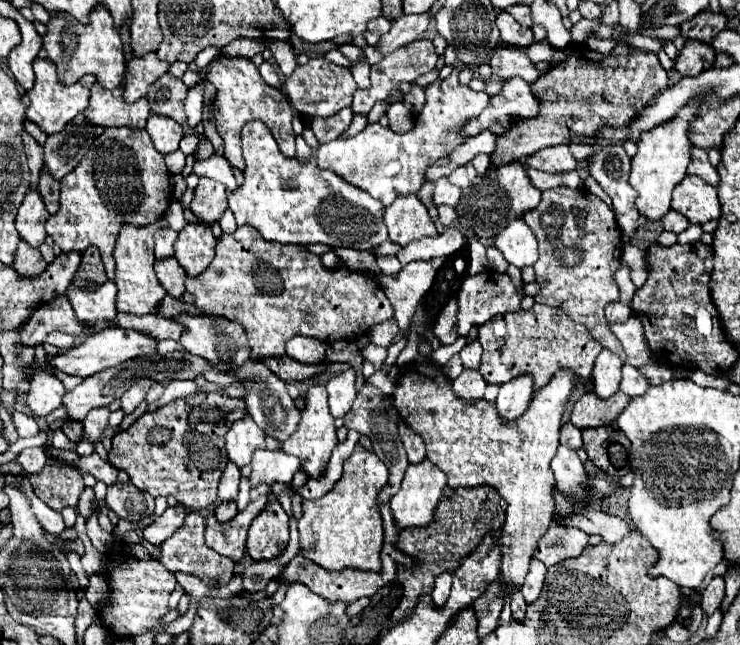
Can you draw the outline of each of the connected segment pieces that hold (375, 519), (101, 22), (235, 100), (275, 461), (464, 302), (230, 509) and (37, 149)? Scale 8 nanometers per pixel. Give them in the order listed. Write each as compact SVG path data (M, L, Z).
M358 444L344 462L342 478L334 488L318 500L302 502L302 518L298 520L300 554L328 570L344 566L360 570L380 570L380 550L384 542L384 526L376 496L388 482L388 466L372 452Z
M98 4L90 12L90 22L82 24L74 20L70 14L52 14L50 22L46 24L46 34L42 36L44 48L48 58L58 66L58 78L64 84L78 82L84 74L94 74L98 84L104 88L114 88L122 82L126 64L124 64L124 50L118 28L114 26L114 18L104 4Z
M216 56L206 66L206 80L216 88L216 98L212 102L214 118L216 118L216 130L224 140L224 156L230 162L230 166L236 166L244 170L244 158L240 148L240 130L250 120L262 120L274 140L278 142L282 154L292 156L294 150L294 130L292 130L292 106L288 106L288 100L278 88L268 86L262 78L258 68L250 58L230 58L230 56Z
M258 448L252 456L250 466L252 466L252 474L250 474L252 486L258 486L262 482L272 484L274 480L290 484L292 476L300 468L300 458L286 454L284 450Z
M488 270L468 276L458 292L458 334L466 336L474 324L480 326L498 314L520 310L522 300L524 300L524 288L518 288L508 274L498 274L494 270Z
M230 500L230 502L220 502L216 506L216 518L220 518L220 522L226 522L230 518L234 518L238 514L238 508L236 508L236 502Z
M24 130L24 134L22 134L22 142L24 142L24 146L26 146L26 156L28 156L30 172L32 172L32 182L30 182L30 186L36 188L36 186L38 186L38 174L40 174L40 170L42 170L42 166L44 166L44 162L42 162L42 146L40 146L26 130Z

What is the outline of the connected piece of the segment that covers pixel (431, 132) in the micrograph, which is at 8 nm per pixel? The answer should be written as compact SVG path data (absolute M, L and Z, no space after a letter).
M460 68L444 80L434 80L424 88L426 104L414 120L414 128L398 134L390 126L380 126L378 122L368 124L356 136L340 136L318 148L318 166L342 174L346 182L352 182L378 198L384 206L390 206L400 194L416 194L426 178L426 170L450 150L462 144L464 124L476 118L490 102L486 92L474 92L470 86L460 84Z

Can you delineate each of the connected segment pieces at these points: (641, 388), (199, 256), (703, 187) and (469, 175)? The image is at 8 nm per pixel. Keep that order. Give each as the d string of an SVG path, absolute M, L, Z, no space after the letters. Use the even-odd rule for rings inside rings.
M624 364L622 368L622 382L620 382L620 390L628 396L640 396L648 390L648 378L644 374L638 372L638 368Z
M188 222L174 244L176 260L182 264L186 274L196 276L208 268L214 258L216 238L204 222Z
M686 176L672 194L672 208L692 224L704 224L720 216L718 192L698 176Z
M468 162L468 164L460 166L460 168L456 168L456 170L454 170L454 172L448 176L448 180L450 180L452 184L460 186L460 188L470 186L474 178L476 178L476 168L472 166L472 162Z

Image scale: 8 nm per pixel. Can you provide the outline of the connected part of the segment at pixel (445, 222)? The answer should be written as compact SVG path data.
M442 204L442 206L438 206L436 210L438 210L438 220L440 220L442 226L450 226L450 224L456 220L456 216L458 216L454 206L446 206L446 204Z

